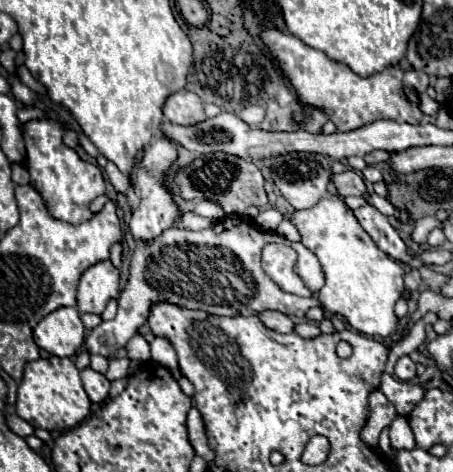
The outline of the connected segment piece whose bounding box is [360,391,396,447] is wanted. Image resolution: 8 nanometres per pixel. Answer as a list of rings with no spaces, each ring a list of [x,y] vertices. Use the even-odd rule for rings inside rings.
[[[372,391],[368,395],[368,409],[370,409],[370,417],[360,431],[360,439],[364,439],[366,445],[376,447],[380,431],[388,427],[392,419],[396,419],[396,411],[380,391]]]

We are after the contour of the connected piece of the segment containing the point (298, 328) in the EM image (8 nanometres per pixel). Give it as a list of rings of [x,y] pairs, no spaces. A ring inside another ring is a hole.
[[[298,323],[298,325],[294,325],[294,331],[304,339],[312,339],[320,333],[320,329],[314,327],[314,323]]]

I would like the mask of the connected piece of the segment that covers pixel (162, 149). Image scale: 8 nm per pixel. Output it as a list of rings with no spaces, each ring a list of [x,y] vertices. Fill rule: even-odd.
[[[162,135],[156,137],[156,141],[150,143],[142,163],[140,163],[140,169],[138,169],[138,177],[136,177],[136,185],[140,189],[140,205],[138,209],[134,209],[132,213],[132,221],[130,221],[130,233],[136,241],[148,241],[148,239],[154,239],[156,235],[160,235],[164,229],[172,227],[172,221],[180,215],[174,201],[172,201],[172,195],[168,193],[168,189],[162,185],[162,179],[164,179],[164,173],[166,169],[170,167],[170,163],[176,159],[176,145],[168,139],[164,139]]]

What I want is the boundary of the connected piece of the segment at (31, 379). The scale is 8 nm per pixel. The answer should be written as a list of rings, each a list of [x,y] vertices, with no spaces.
[[[54,357],[36,359],[26,363],[22,381],[18,383],[18,399],[16,399],[16,413],[32,423],[32,427],[42,427],[46,431],[58,433],[76,427],[82,423],[92,409],[92,403],[82,387],[80,373],[72,359],[68,357]]]

